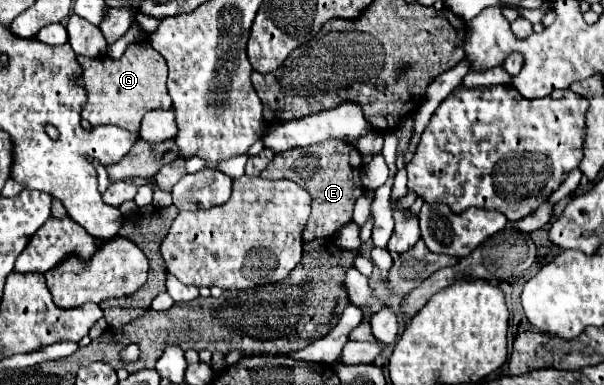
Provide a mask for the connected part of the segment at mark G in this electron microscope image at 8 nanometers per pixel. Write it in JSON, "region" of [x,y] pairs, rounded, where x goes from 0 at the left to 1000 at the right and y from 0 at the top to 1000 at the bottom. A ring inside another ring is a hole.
{"region":[[[243,104],[224,109],[220,119],[210,119],[207,140],[197,156],[184,151],[137,151],[131,145],[131,161],[137,171],[134,218],[147,239],[147,260],[137,275],[134,301],[151,317],[154,327],[187,322],[197,332],[207,332],[214,343],[230,348],[230,322],[240,291],[257,281],[283,281],[283,255],[276,244],[276,161],[247,119]]]}

